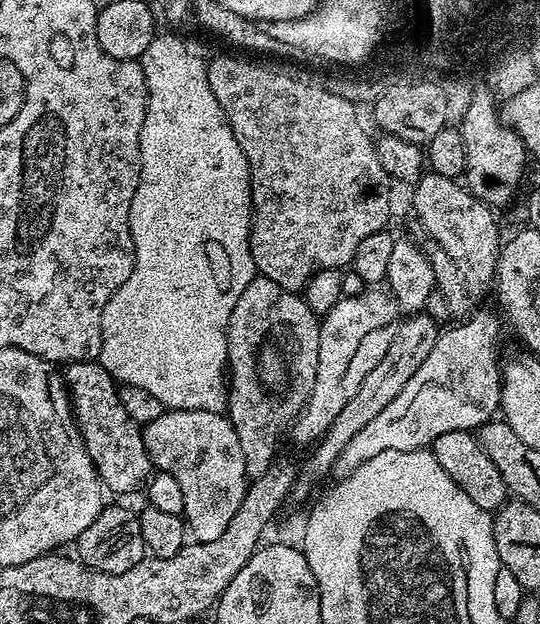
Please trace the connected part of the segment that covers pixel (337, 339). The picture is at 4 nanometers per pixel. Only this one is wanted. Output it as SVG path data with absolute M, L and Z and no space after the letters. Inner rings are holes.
M366 289L360 295L343 297L331 311L321 316L316 381L312 381L312 393L294 420L294 426L288 432L289 438L294 438L302 447L317 444L336 421L344 405L356 395L364 377L388 352L399 319L398 302L386 289Z

